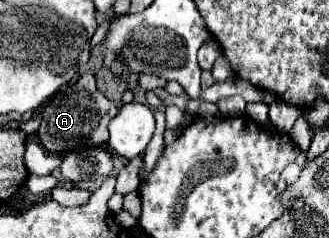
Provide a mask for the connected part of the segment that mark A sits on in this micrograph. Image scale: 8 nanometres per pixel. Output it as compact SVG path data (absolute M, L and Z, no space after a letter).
M82 75L76 85L64 85L44 107L38 137L50 153L66 155L76 149L104 145L108 141L108 123L118 113L112 101L108 101L98 89L94 75Z

